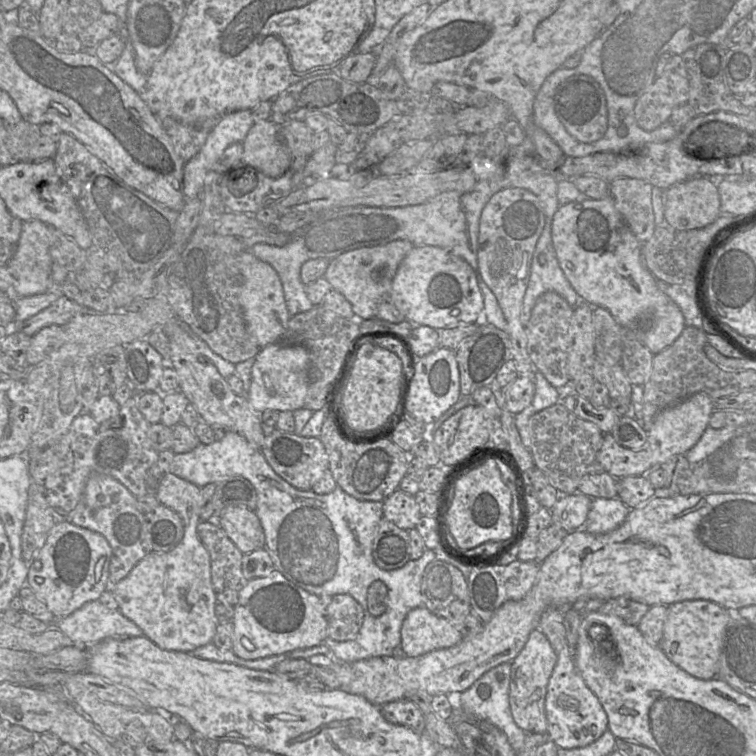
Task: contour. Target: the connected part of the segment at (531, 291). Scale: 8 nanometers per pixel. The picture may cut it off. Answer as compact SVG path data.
M545 217L544 228L533 253L529 280L520 313L520 322L525 327L525 333L531 311L537 300L544 293L551 291L558 293L573 307L586 303L574 291L559 266L552 243L550 224Z

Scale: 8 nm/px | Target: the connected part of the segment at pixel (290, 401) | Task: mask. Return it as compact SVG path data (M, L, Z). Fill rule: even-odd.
M277 342L260 349L254 358L251 385L246 393L256 412L261 413L264 410L293 412L304 407L307 392L308 354L303 345Z

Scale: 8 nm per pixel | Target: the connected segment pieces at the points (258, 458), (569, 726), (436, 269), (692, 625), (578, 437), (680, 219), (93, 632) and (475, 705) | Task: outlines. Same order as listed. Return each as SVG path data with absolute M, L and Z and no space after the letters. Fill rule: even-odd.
M226 432L221 440L208 445L200 444L190 452L175 454L169 473L200 488L209 483L218 483L230 476L241 476L254 486L257 494L255 513L261 523L265 535L265 549L272 559L274 569L310 594L332 597L337 594L348 594L363 608L363 623L355 639L336 641L326 637L322 643L338 659L352 663L361 659L392 655L394 649L400 646L403 621L411 610L422 606L422 575L425 567L436 560L436 555L433 550L425 549L419 559L410 560L399 569L379 568L373 560L372 545L378 523L383 518L383 502L358 500L339 487L328 494L297 489L273 471L259 449L235 432Z
M548 607L540 615L538 628L547 637L557 653L558 660L547 685L545 713L546 733L563 749L582 748L590 745L608 730L608 717L598 697L580 675L574 651L567 643L563 617L568 607Z
M417 246L401 261L389 292L390 301L414 325L425 325L436 330L456 328L470 323L486 324L482 321L483 294L478 285L476 271L463 258L451 251L435 246Z
M685 600L669 605L664 620L660 647L681 669L700 679L717 677L722 639L732 611L706 600Z
M562 403L532 415L520 429L522 443L532 454L534 466L548 477L560 494L578 493L581 478L604 472L597 461L603 435L595 424L578 418Z
M692 177L665 190L664 220L676 230L703 228L720 214L715 179Z
M98 600L56 619L52 625L78 646L92 646L109 638L143 636L142 630L134 622L119 610L109 610Z
M511 662L498 665L487 671L467 690L458 695L448 695L455 703L455 711L463 712L470 720L486 722L494 725L502 731L514 749L519 753L524 747L527 732L522 730L514 721L509 704L509 682L510 682Z

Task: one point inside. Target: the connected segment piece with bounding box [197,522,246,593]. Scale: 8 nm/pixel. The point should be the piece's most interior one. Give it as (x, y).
(226, 559)

